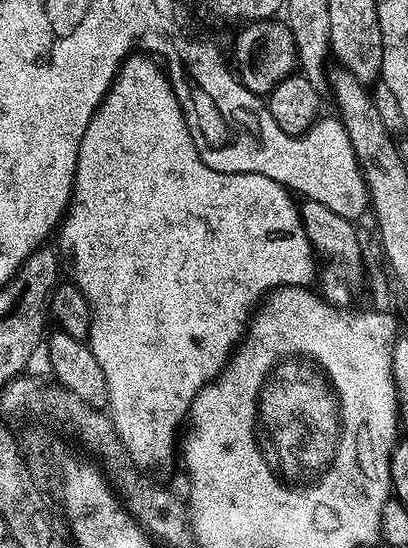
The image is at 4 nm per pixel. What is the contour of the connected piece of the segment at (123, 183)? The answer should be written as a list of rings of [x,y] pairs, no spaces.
[[[142,52],[131,54],[130,57],[122,63],[122,68],[114,78],[114,83],[110,86],[110,91],[106,93],[104,100],[96,108],[96,112],[92,116],[92,120],[84,132],[84,140],[80,144],[78,163],[76,164],[76,172],[74,173],[74,192],[70,196],[70,205],[60,223],[60,229],[57,231],[56,239],[58,238],[58,242],[56,241],[56,246],[60,251],[61,257],[65,259],[65,261],[66,258],[70,261],[70,274],[74,277],[71,278],[73,285],[77,286],[78,290],[86,297],[90,305],[90,337],[88,339],[88,345],[92,352],[92,356],[96,356],[96,364],[100,364],[100,372],[104,372],[104,380],[108,380],[108,396],[106,397],[108,414],[110,418],[113,419],[115,432],[118,434],[119,441],[122,442],[123,450],[126,450],[127,453],[130,454],[134,464],[141,467],[143,471],[158,470],[161,466],[166,466],[173,460],[174,432],[177,430],[178,424],[181,420],[183,422],[187,415],[189,415],[190,405],[194,403],[194,397],[226,369],[232,357],[232,351],[241,343],[244,335],[247,333],[248,323],[251,321],[252,315],[255,313],[259,303],[271,292],[277,290],[279,286],[309,287],[311,285],[310,281],[314,278],[314,258],[316,259],[316,251],[314,247],[311,246],[308,236],[306,235],[299,203],[297,201],[294,203],[294,200],[296,200],[295,195],[291,193],[290,190],[286,189],[286,187],[282,186],[280,183],[277,183],[276,180],[269,179],[268,176],[254,174],[224,175],[223,172],[212,171],[211,168],[208,168],[207,164],[204,164],[204,161],[197,154],[196,144],[193,143],[188,124],[185,123],[184,112],[181,111],[173,88],[170,87],[165,69],[163,69],[153,57],[147,56]]]

